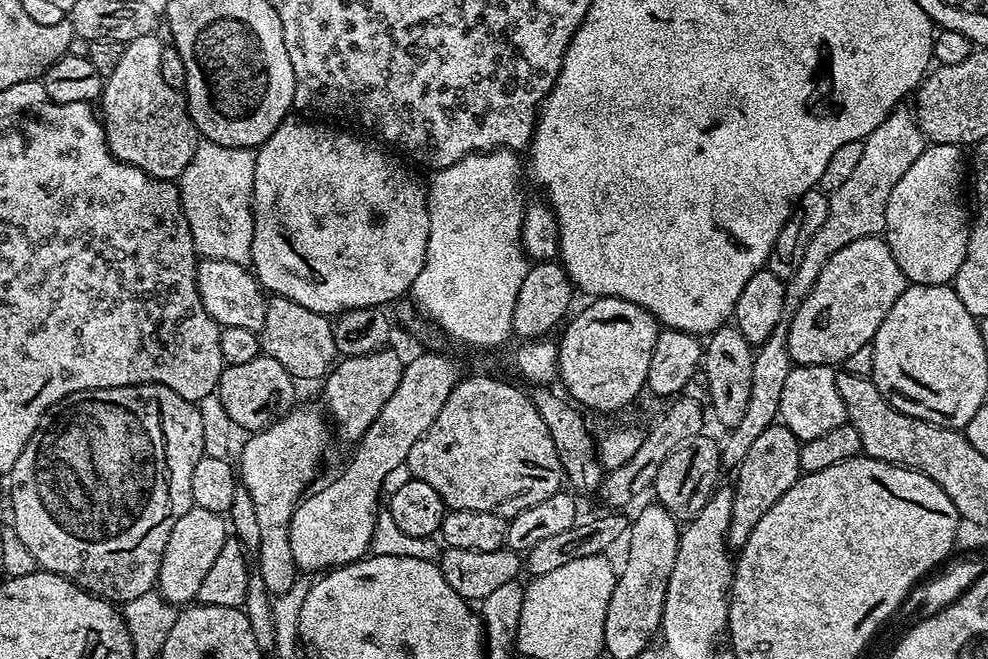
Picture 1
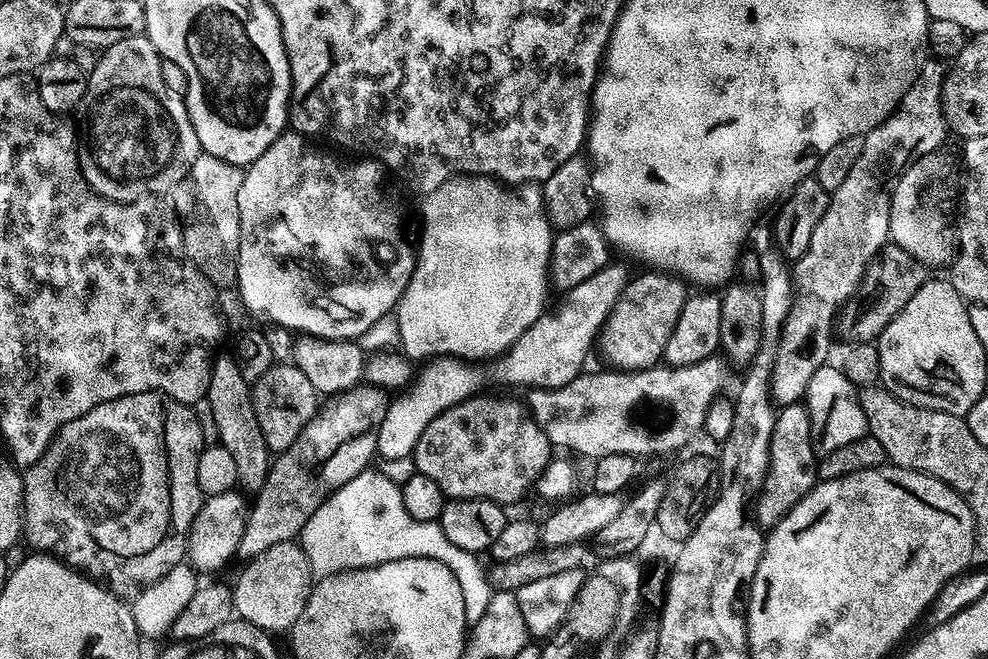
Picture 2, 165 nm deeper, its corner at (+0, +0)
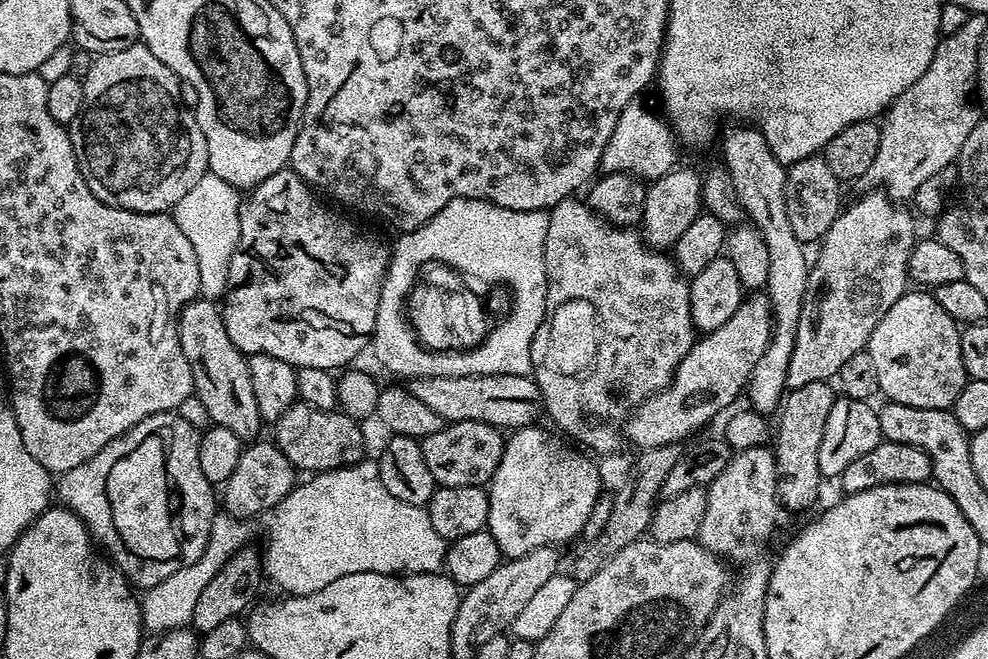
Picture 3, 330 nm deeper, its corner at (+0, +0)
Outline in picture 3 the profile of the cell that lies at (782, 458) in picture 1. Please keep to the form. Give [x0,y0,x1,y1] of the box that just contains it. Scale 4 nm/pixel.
[774,380,837,512]

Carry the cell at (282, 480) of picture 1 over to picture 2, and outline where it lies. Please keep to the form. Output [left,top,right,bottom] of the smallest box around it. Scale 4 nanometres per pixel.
[231,540,314,634]

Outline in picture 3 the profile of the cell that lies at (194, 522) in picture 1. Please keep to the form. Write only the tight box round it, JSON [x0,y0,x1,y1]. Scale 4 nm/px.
[222,439,298,518]

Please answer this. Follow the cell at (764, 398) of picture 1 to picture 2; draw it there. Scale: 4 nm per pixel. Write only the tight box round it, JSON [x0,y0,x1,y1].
[768,59,950,405]

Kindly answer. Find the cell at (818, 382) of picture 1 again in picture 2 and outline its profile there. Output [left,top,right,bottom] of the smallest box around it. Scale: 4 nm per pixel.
[802,363,868,457]

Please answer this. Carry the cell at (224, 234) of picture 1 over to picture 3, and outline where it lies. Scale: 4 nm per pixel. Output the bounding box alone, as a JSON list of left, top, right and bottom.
[170,174,241,301]

